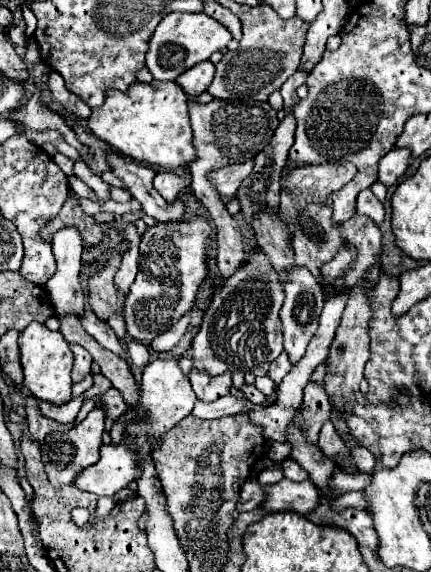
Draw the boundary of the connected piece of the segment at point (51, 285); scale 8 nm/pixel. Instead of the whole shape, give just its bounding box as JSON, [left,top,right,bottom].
[46,228,84,318]

